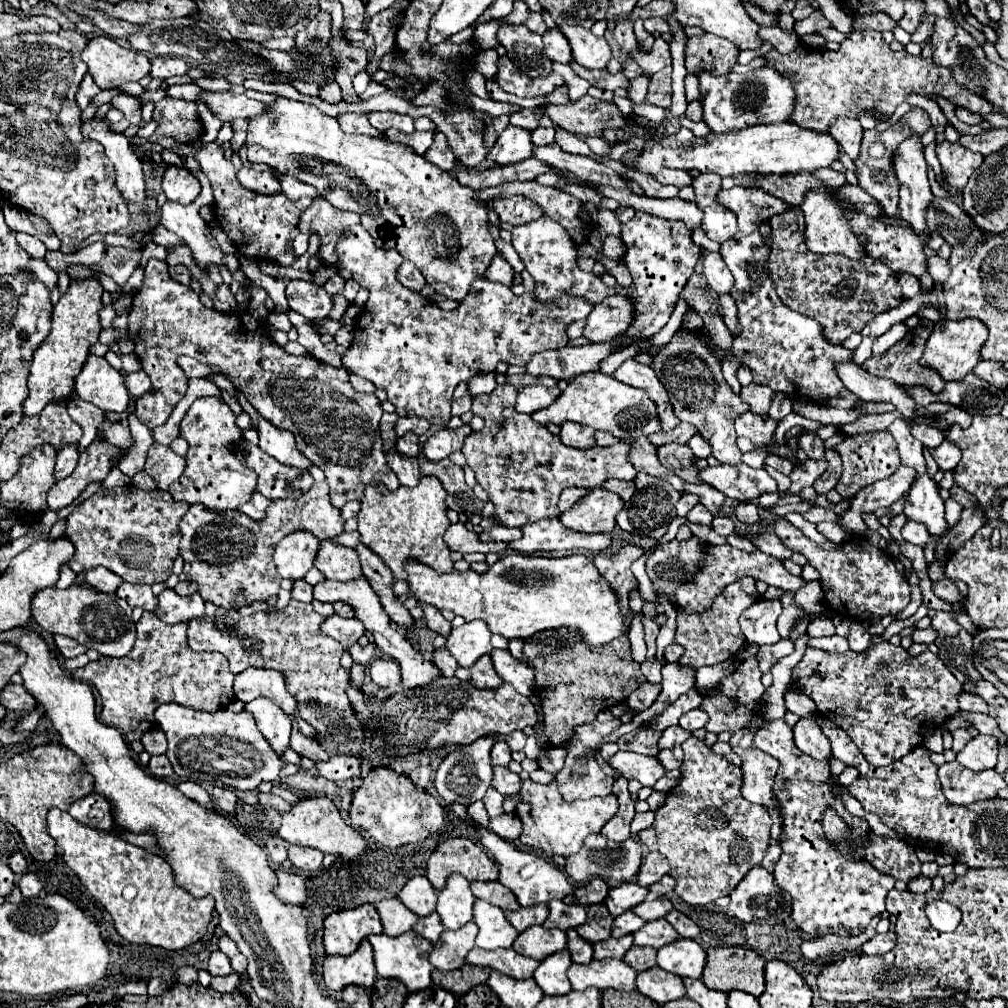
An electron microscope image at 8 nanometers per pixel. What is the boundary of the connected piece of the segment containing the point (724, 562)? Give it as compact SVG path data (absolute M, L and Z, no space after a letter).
M713 545L713 547L707 547L707 559L705 559L705 565L699 569L699 573L695 575L695 579L691 583L685 583L681 585L677 591L675 591L675 601L683 607L683 611L687 613L693 613L693 611L705 611L711 607L713 599L717 593L723 591L723 587L727 587L729 583L741 579L743 575L751 575L753 579L761 579L765 581L767 585L773 585L773 587L779 587L783 591L799 591L805 581L801 577L793 577L785 567L783 567L783 561L771 557L771 555L765 555L761 551L755 551L755 553L745 553L745 551L739 551L739 549L733 549L729 545Z

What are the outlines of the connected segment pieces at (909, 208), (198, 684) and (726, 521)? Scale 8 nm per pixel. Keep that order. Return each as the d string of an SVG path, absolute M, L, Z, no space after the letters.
M921 137L905 139L895 151L893 159L895 175L901 185L899 189L899 217L909 221L915 233L929 233L925 225L925 211L933 199L929 179L927 179L927 161L923 155Z
M145 611L141 621L137 623L137 643L133 647L133 651L125 657L105 657L101 655L97 661L89 661L85 667L73 671L75 679L81 681L89 681L91 685L97 687L99 695L101 695L101 719L105 725L115 727L117 731L121 731L121 735L125 737L127 743L141 739L143 733L151 731L155 727L155 709L161 703L173 701L173 703L181 703L181 705L189 705L189 707L197 707L197 709L205 709L205 711L217 711L227 707L233 699L235 699L235 691L233 691L233 673L229 669L227 657L219 655L219 653L195 653L187 647L187 623L177 623L177 625L167 625L163 623L153 611Z
M717 515L717 517L713 517L711 527L713 527L713 531L719 533L719 535L731 535L731 533L735 531L733 517L729 517L729 515Z

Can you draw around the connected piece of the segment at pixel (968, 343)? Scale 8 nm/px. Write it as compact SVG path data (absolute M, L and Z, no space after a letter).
M941 319L935 325L935 329L927 341L925 353L919 359L919 363L937 369L945 381L959 381L969 371L973 371L975 363L979 363L979 359L981 359L979 351L985 341L987 341L987 325L983 321L979 321L979 319L963 319L963 321Z

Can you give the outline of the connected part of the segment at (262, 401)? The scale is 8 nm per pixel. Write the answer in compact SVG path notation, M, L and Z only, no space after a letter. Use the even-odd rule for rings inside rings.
M151 259L145 267L145 283L143 287L133 295L133 309L129 313L129 337L135 343L135 355L141 359L143 371L149 375L153 387L149 393L137 397L137 417L147 427L163 425L179 399L185 395L187 389L187 377L177 365L177 355L189 355L195 357L201 363L207 365L219 365L221 371L233 381L237 389L241 389L249 403L257 409L261 417L271 421L275 427L287 429L295 435L299 451L317 467L325 471L327 483L331 487L331 503L335 507L343 507L351 499L361 499L365 485L379 485L387 483L387 489L395 491L399 487L399 481L395 479L395 473L387 469L385 453L381 447L381 433L379 433L379 419L383 415L381 401L375 397L375 393L357 393L349 383L349 373L343 367L329 367L327 363L315 359L315 357L293 357L283 351L283 347L275 345L269 339L251 339L243 337L239 331L239 317L237 313L219 313L213 311L201 303L199 295L191 291L189 287L177 283L167 273L167 263ZM225 325L231 329L225 331Z

